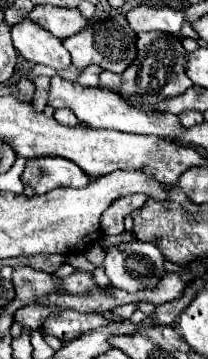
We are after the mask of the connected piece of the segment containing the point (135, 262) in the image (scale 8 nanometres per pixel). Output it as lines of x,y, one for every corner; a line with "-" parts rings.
120,242
106,250
102,262
110,282
126,292
138,292
142,288
156,288
164,274
164,256
152,242

